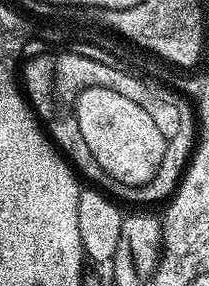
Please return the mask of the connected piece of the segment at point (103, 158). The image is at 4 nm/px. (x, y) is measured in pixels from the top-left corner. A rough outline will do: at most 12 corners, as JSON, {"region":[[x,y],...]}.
{"region":[[90,87],[79,132],[107,179],[152,183],[167,139],[142,105]]}

